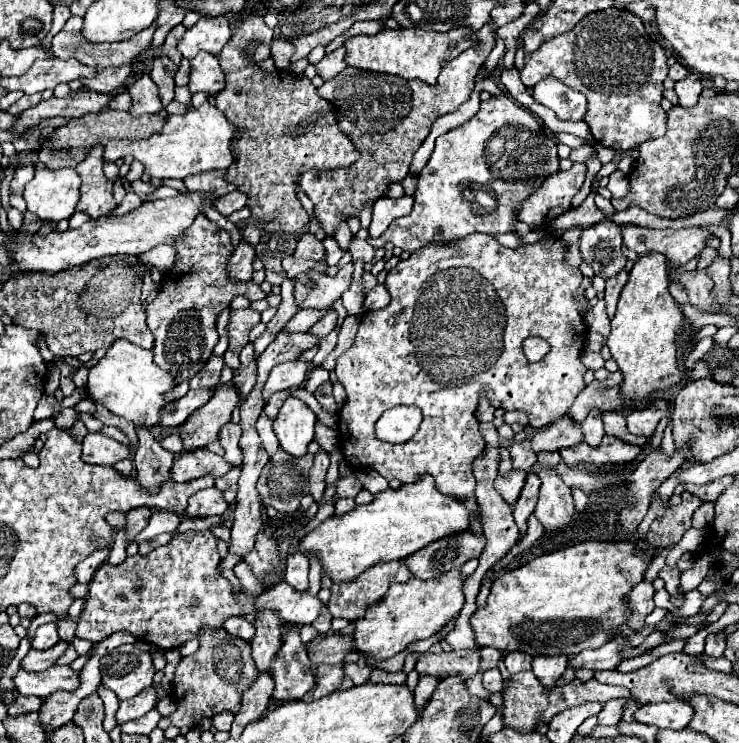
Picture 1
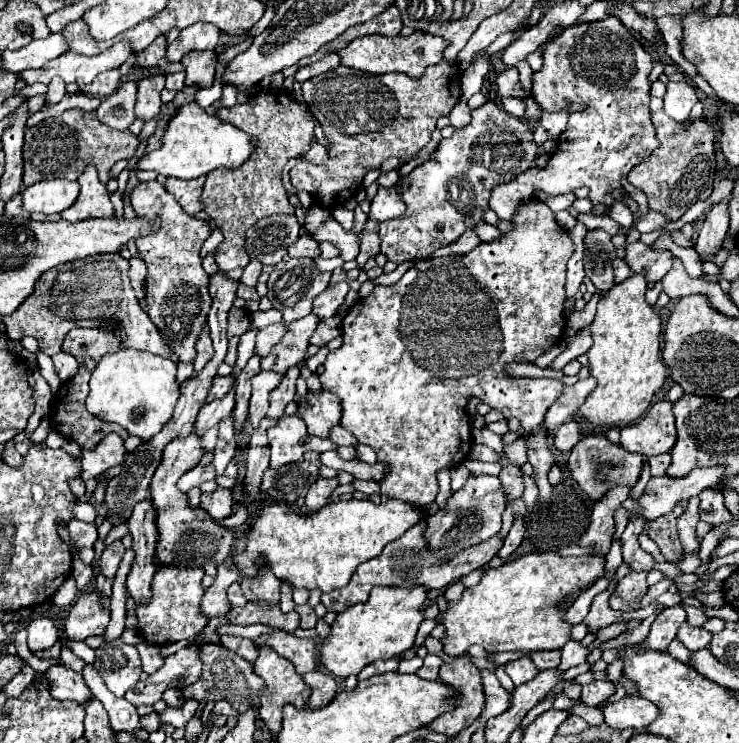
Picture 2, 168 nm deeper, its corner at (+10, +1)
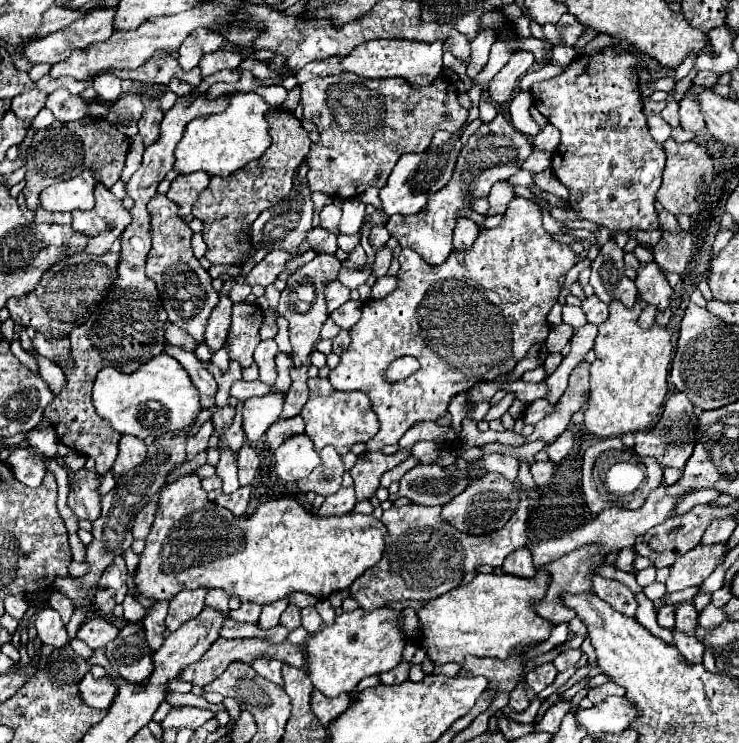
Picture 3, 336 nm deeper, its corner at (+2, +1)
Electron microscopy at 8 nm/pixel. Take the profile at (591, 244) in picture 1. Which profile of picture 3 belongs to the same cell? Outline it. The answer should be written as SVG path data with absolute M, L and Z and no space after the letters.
M610 240L602 250L598 252L596 260L592 262L592 274L590 274L590 284L594 288L594 294L610 304L614 300L624 302L628 308L634 306L638 300L638 292L634 286L634 280L626 278L624 274L624 262L622 262L622 248Z

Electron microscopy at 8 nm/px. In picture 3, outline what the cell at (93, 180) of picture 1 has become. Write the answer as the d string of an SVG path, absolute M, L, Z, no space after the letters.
M98 184L94 196L96 196L96 206L92 210L72 212L74 216L72 228L78 234L90 238L86 246L86 254L102 256L110 250L114 240L120 238L132 216L106 186Z

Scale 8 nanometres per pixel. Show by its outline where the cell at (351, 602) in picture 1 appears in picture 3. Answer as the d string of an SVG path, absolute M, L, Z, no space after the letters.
M522 490L520 506L514 516L506 522L504 528L482 536L472 536L456 530L454 526L446 524L440 516L442 508L438 506L420 506L420 504L406 504L406 506L392 506L380 518L384 526L388 526L386 534L386 550L378 566L374 570L366 570L352 586L350 596L358 600L360 608L376 610L392 600L432 600L442 596L446 590L452 590L460 584L464 574L474 572L476 566L488 564L492 568L502 566L508 554L518 550L518 546L526 544L526 506L528 498Z

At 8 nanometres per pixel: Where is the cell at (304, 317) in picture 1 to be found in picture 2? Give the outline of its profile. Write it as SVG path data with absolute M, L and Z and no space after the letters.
M284 320L278 322L278 324L270 324L270 326L262 328L258 332L258 336L256 336L256 354L258 356L266 356L272 350L272 346L278 340L282 340L282 336L286 332L288 332L288 322L284 322Z

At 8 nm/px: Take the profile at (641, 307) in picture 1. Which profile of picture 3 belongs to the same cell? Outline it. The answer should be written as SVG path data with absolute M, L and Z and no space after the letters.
M622 302L610 304L608 320L598 328L594 342L596 360L590 364L590 404L584 412L584 426L600 438L636 434L652 428L668 392L668 368L672 360L670 332L662 326L642 330L638 316L642 302L626 308Z

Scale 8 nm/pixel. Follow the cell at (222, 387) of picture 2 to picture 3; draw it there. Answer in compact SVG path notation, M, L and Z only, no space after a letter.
M238 380L232 384L232 396L238 398L238 400L248 400L248 398L256 398L256 396L262 396L262 394L270 394L270 386L262 384L260 380L254 380L254 382L246 382L246 380Z

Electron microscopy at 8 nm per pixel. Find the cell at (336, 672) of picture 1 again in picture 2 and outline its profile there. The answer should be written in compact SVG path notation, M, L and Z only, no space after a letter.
M314 670L310 674L304 674L304 682L312 688L308 706L320 708L330 702L330 698L336 696L338 692L338 682L332 674L326 674L324 670Z

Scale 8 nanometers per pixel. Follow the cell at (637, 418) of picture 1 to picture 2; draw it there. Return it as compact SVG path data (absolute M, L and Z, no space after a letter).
M660 400L636 422L620 428L620 444L630 452L644 456L656 456L670 452L676 442L676 426L672 416L672 402Z

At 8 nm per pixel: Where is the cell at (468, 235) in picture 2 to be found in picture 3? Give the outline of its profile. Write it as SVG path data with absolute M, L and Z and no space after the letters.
M460 218L454 228L454 250L464 250L470 244L474 244L474 238L478 236L478 232L480 232L480 228L476 222Z

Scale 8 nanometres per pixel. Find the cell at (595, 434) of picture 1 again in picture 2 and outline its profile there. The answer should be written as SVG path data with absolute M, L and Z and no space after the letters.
M570 420L566 424L562 424L556 432L554 432L554 446L562 452L570 452L578 442L582 440L582 432L578 428L578 422Z

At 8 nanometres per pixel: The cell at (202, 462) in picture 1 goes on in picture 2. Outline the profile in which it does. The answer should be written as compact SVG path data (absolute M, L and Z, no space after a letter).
M196 464L194 468L190 468L186 474L182 474L182 478L178 480L178 490L182 490L182 492L188 492L190 488L194 488L194 486L200 486L200 484L204 484L204 482L208 482L208 480L214 480L214 476L216 476L216 472L214 472L214 466L212 464L208 464L208 466L202 466L202 464Z

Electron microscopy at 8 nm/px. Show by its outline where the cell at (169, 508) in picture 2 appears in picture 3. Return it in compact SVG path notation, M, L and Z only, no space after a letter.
M188 474L160 492L158 510L150 534L144 540L146 546L134 574L132 596L170 600L184 588L222 588L228 596L236 596L240 602L256 602L260 606L286 598L292 592L306 592L324 600L334 592L350 588L356 578L378 564L384 550L384 534L386 526L382 526L382 522L374 516L352 512L322 518L308 514L292 498L264 502L252 516L236 518L230 510L210 502L200 486L200 478L196 474Z

